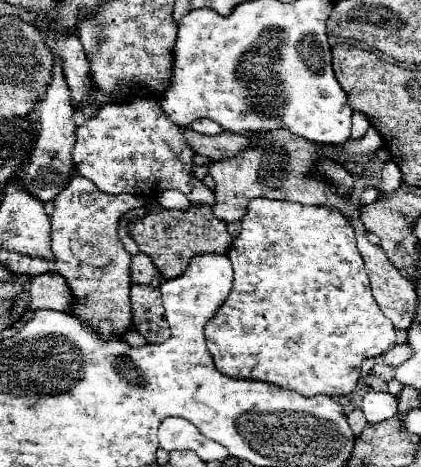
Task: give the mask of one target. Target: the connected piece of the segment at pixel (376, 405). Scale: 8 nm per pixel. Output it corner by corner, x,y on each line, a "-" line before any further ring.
367,393
363,397
363,413
367,421
383,421
397,413
397,397
391,393

